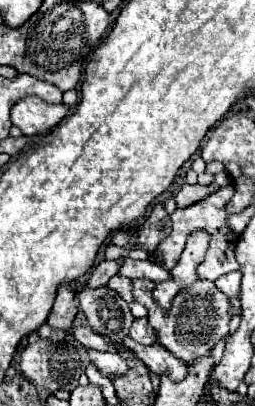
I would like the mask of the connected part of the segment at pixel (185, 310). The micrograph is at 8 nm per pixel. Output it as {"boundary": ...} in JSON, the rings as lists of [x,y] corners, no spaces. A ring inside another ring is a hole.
{"boundary":[[[147,279],[133,280],[133,296],[139,304],[143,304],[149,310],[149,324],[155,328],[159,342],[177,358],[181,360],[195,360],[203,354],[207,354],[219,338],[227,338],[229,334],[229,300],[225,294],[221,294],[213,282],[197,280],[191,284],[191,290],[185,288],[173,298],[171,312],[165,316],[163,310],[155,304],[151,292],[155,288],[155,282]]]}

